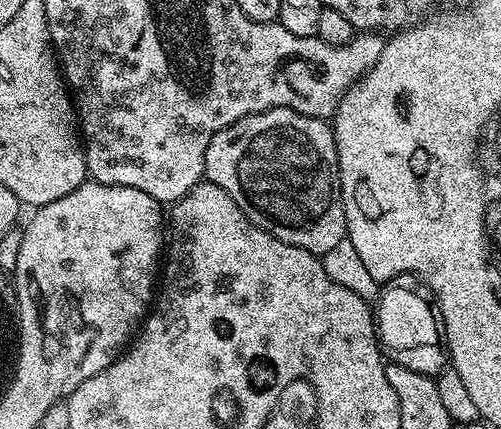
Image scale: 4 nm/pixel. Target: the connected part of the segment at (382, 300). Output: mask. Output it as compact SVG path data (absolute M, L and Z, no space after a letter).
M413 274L386 283L375 304L375 323L378 341L392 363L407 366L415 374L436 377L447 367L445 324L441 321L441 307L426 292L424 283Z

